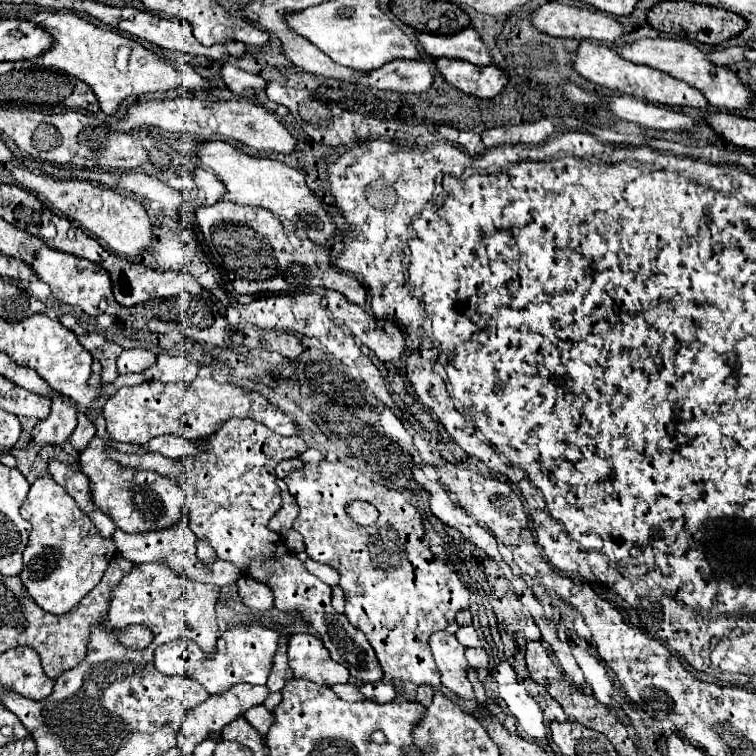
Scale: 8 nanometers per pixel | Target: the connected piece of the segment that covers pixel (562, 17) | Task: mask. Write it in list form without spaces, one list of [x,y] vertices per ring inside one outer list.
[[[558,2],[540,6],[532,16],[532,24],[550,36],[608,44],[626,34],[626,28],[610,14],[588,12]]]

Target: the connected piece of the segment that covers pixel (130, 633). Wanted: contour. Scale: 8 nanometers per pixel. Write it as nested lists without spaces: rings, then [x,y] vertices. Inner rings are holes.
[[[126,626],[126,628],[116,632],[116,638],[126,648],[142,650],[142,648],[146,648],[152,642],[154,634],[146,626]]]

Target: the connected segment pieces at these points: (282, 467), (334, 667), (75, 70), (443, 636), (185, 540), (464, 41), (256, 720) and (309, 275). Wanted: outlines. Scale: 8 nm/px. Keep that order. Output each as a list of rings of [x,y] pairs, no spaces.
[[[294,458],[294,460],[284,460],[284,462],[280,462],[278,466],[276,466],[276,474],[278,474],[278,478],[286,478],[292,470],[298,470],[298,468],[302,468],[304,464],[302,464],[302,460],[298,460],[298,458]]]
[[[294,634],[288,644],[288,664],[294,670],[294,678],[304,678],[320,686],[332,686],[336,696],[346,702],[366,700],[356,686],[346,684],[348,670],[330,658],[318,636]]]
[[[18,12],[18,16],[40,24],[54,38],[52,50],[44,56],[38,56],[36,62],[40,66],[54,68],[90,84],[90,88],[98,96],[102,112],[108,116],[114,116],[122,100],[130,96],[142,96],[148,92],[168,92],[184,86],[184,72],[176,70],[170,62],[158,58],[152,50],[146,50],[142,44],[130,38],[124,38],[112,30],[104,30],[94,26],[92,22],[82,20],[74,12]]]
[[[444,630],[434,632],[430,636],[430,650],[442,674],[442,684],[464,700],[476,700],[472,692],[472,684],[466,678],[468,664],[464,658],[464,646],[456,640],[456,636]]]
[[[186,510],[182,512],[182,520],[172,528],[136,534],[116,529],[113,540],[116,546],[116,555],[128,558],[134,564],[146,562],[162,562],[164,564],[166,562],[170,568],[174,568],[182,576],[188,576],[190,580],[204,582],[204,584],[216,584],[216,586],[226,586],[226,584],[232,584],[240,578],[240,570],[234,568],[230,562],[218,560],[216,564],[210,564],[210,566],[204,566],[202,562],[198,562],[198,558],[196,558],[196,538],[194,538],[194,532],[190,530],[190,518],[188,518]]]
[[[472,26],[448,36],[424,32],[418,34],[418,40],[424,46],[424,52],[434,58],[458,58],[472,62],[476,66],[490,64],[490,50],[486,48],[484,40],[478,36],[478,32]]]
[[[256,706],[256,708],[250,708],[244,718],[262,734],[268,734],[270,726],[274,724],[274,714],[270,710],[266,710],[264,706]]]
[[[218,202],[198,208],[196,218],[204,240],[212,252],[218,252],[222,266],[240,294],[276,294],[300,288],[328,288],[342,292],[350,302],[364,306],[366,288],[352,276],[334,268],[330,252],[314,244],[310,238],[294,230],[282,228],[282,222],[268,210],[256,206],[238,206],[234,202]]]

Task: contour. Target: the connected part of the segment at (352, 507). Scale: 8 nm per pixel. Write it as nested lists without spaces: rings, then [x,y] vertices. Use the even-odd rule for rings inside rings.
[[[362,500],[350,502],[346,506],[346,512],[358,524],[374,524],[378,518],[378,510],[370,502],[362,502]]]

